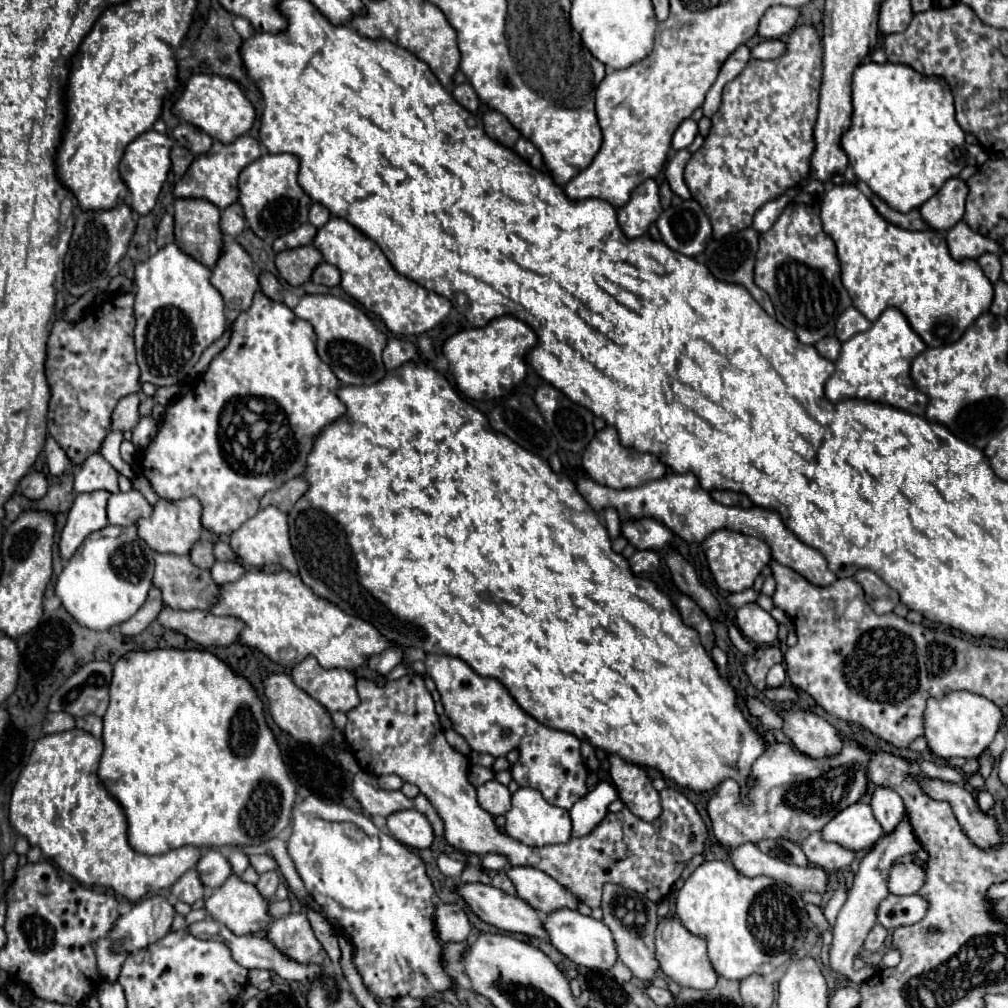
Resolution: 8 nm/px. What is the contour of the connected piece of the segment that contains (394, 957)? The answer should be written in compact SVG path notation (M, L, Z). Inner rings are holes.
M310 796L294 806L292 818L294 830L288 840L288 852L306 890L322 908L324 916L334 928L340 928L350 936L352 964L370 994L378 1000L396 1000L402 996L426 1000L434 994L454 992L452 978L446 974L442 962L442 944L438 942L434 926L434 886L426 876L424 862L402 842L378 830L370 818L338 804L324 804L320 798Z

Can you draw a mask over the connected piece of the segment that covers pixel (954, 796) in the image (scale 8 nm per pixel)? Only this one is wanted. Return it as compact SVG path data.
M922 780L924 792L936 800L948 800L954 808L954 814L964 830L964 834L978 846L990 844L990 848L1002 846L1002 836L998 830L998 820L986 812L982 812L974 800L974 796L958 784L942 782L942 780Z

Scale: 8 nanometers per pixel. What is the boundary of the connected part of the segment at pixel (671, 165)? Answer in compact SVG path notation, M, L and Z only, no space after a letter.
M678 150L672 156L672 160L668 162L668 166L666 166L666 180L668 180L670 188L672 188L672 192L678 194L684 200L692 197L686 182L684 182L684 166L686 166L688 160L690 160L690 152L688 150Z

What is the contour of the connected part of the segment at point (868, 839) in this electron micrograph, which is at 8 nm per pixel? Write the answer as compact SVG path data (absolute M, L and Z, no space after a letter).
M856 802L854 806L838 812L822 828L822 838L826 842L836 842L856 852L866 852L882 836L882 832L884 830L874 818L870 804Z

